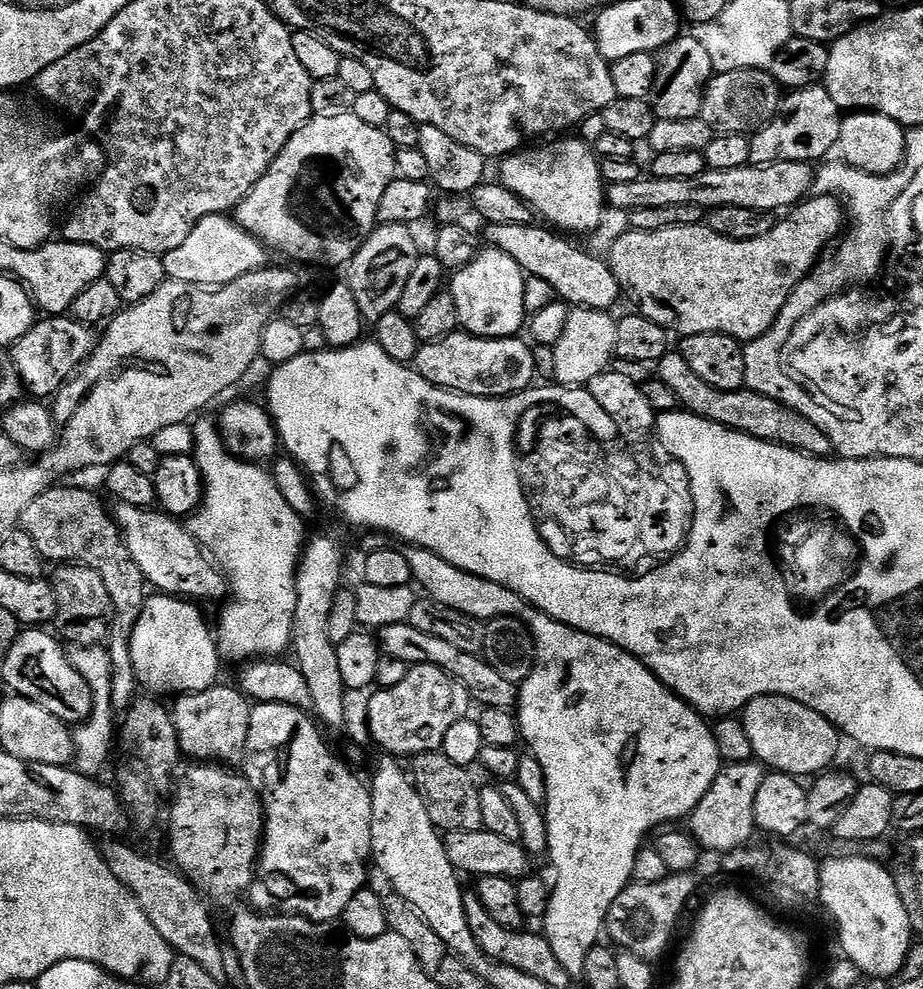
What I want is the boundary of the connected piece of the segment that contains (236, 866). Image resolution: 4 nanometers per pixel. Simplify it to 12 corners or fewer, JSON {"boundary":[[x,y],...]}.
{"boundary":[[200,762],[167,809],[171,863],[209,905],[253,887],[260,795]]}

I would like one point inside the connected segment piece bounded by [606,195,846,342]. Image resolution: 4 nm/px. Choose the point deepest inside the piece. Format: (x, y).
(691, 281)

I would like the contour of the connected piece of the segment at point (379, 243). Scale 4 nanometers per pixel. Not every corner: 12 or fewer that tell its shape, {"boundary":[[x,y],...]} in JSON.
{"boundary":[[380,224],[351,260],[365,321],[393,311],[422,255]]}

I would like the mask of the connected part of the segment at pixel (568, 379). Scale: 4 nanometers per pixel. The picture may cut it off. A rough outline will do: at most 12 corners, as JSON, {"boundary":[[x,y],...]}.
{"boundary":[[569,311],[550,352],[557,385],[586,386],[616,356],[617,317]]}

